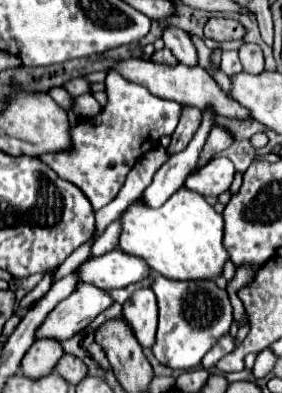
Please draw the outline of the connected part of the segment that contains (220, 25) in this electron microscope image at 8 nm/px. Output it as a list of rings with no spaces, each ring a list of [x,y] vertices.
[[[214,17],[204,26],[204,37],[218,43],[244,40],[244,36],[246,36],[246,28],[232,18]]]

